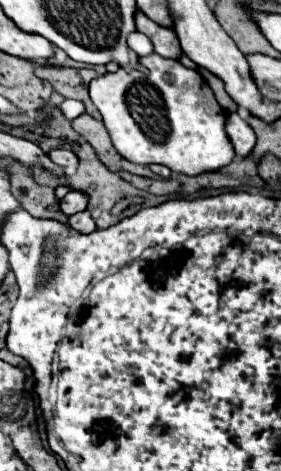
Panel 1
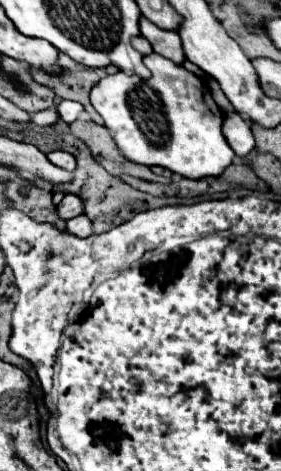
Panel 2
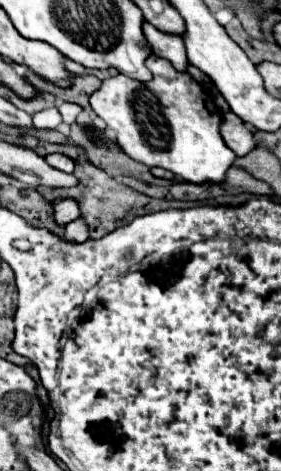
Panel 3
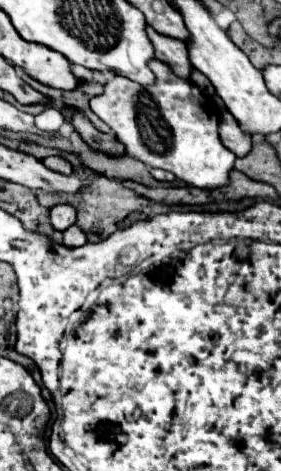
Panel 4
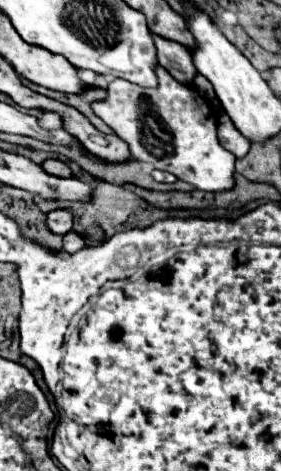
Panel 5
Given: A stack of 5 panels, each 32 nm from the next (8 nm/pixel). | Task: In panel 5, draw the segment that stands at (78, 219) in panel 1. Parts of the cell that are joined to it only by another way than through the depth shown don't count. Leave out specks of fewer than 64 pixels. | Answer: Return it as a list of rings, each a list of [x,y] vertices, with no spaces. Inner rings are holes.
[[[70,230],[70,232],[64,234],[64,250],[66,252],[76,252],[76,250],[84,248],[84,244],[86,244],[84,236],[78,234],[76,230]]]

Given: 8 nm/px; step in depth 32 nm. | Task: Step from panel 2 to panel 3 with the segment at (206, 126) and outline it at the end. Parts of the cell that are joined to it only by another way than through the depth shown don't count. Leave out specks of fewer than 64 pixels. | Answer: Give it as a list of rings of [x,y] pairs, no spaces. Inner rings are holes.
[[[150,54],[146,66],[152,72],[150,82],[140,82],[124,74],[102,80],[102,86],[90,96],[90,106],[106,122],[120,150],[146,166],[160,166],[186,182],[222,182],[236,154],[224,144],[220,134],[218,108],[188,72],[176,70],[168,60]]]

